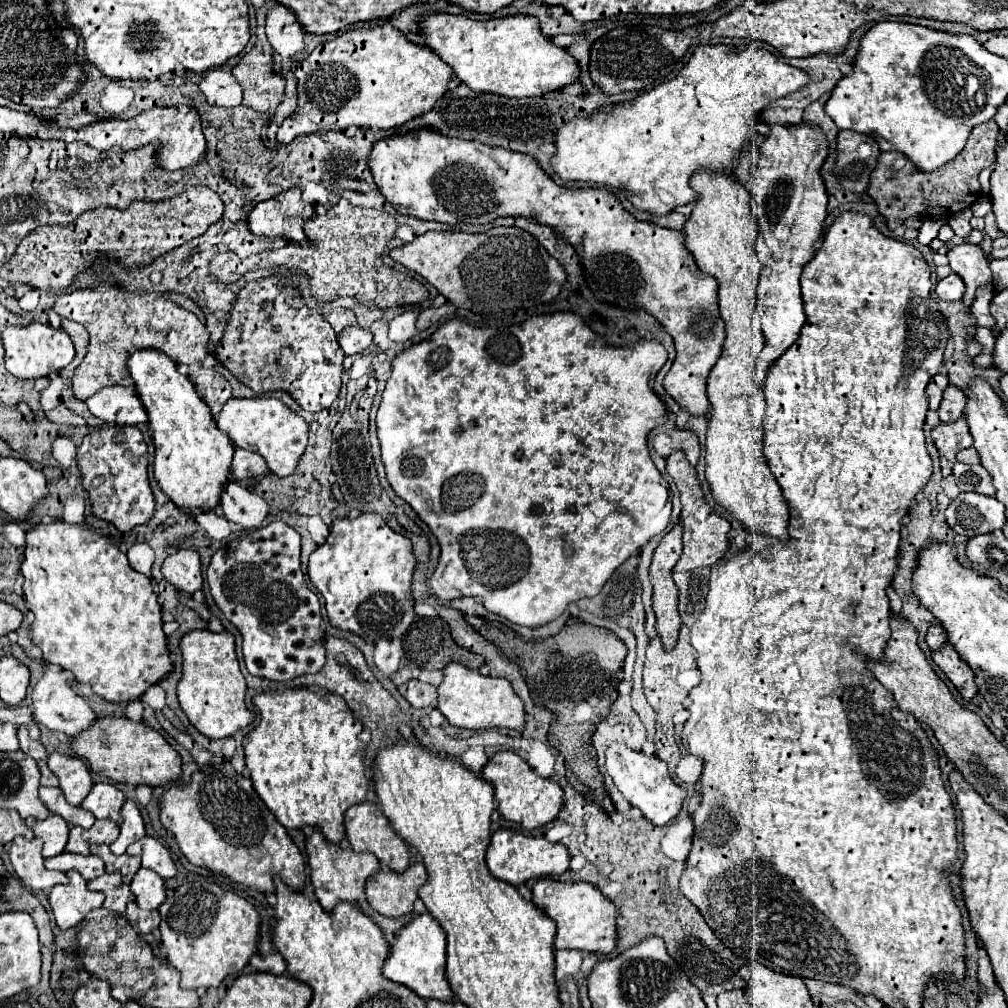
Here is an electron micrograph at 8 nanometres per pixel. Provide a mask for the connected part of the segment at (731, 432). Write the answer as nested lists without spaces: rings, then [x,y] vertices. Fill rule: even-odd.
[[[698,171],[690,179],[690,185],[694,191],[698,191],[700,199],[694,205],[692,215],[686,221],[686,247],[696,259],[696,265],[718,279],[718,305],[720,315],[726,323],[726,341],[724,351],[718,363],[712,367],[706,383],[708,399],[712,405],[710,417],[708,417],[708,429],[706,429],[706,479],[710,483],[712,495],[718,503],[728,507],[732,515],[746,525],[746,529],[754,535],[774,535],[782,541],[786,541],[788,533],[788,505],[782,497],[782,489],[776,481],[776,477],[768,469],[768,461],[764,457],[764,415],[766,415],[766,401],[764,401],[764,389],[754,383],[754,369],[758,361],[758,353],[766,345],[766,337],[760,329],[754,325],[754,311],[756,311],[756,285],[758,285],[758,273],[760,263],[756,259],[756,215],[754,207],[756,203],[749,191],[742,183],[736,181],[730,173],[708,173]]]

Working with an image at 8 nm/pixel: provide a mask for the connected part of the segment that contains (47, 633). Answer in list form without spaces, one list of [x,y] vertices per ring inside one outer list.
[[[54,519],[52,523],[44,525],[38,523],[26,533],[26,549],[24,549],[24,561],[20,565],[20,573],[24,575],[24,599],[28,603],[28,609],[34,613],[34,623],[32,623],[32,643],[42,649],[42,659],[48,663],[56,663],[66,671],[72,671],[76,681],[88,683],[96,695],[100,695],[106,701],[114,703],[128,703],[132,699],[138,699],[150,685],[158,683],[164,675],[172,671],[172,663],[168,657],[166,649],[166,635],[162,631],[162,609],[156,601],[156,593],[150,585],[150,577],[134,571],[126,559],[126,553],[122,553],[106,535],[100,535],[86,525],[72,525],[62,519]]]

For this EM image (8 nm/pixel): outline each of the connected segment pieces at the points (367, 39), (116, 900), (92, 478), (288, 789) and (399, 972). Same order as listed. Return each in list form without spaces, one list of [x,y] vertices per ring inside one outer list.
[[[374,25],[374,27],[354,27],[344,35],[318,45],[304,61],[294,61],[292,71],[298,79],[298,107],[284,119],[278,131],[280,143],[292,143],[298,135],[320,133],[328,129],[348,129],[348,127],[366,127],[366,129],[394,129],[402,123],[428,113],[434,103],[448,91],[448,83],[454,75],[450,65],[446,65],[432,49],[410,43],[396,27],[392,25]]]
[[[104,873],[98,879],[88,881],[88,889],[90,891],[102,891],[106,895],[104,907],[106,909],[116,909],[116,911],[124,911],[126,903],[132,901],[130,891],[126,889],[126,885],[122,883],[122,879],[116,873]]]
[[[114,425],[86,435],[78,447],[76,463],[96,517],[110,521],[120,531],[130,531],[152,517],[154,493],[148,481],[148,449],[140,429]]]
[[[264,691],[254,697],[254,705],[260,711],[260,723],[246,735],[244,753],[256,793],[286,829],[300,829],[304,825],[320,827],[328,841],[340,843],[344,839],[344,811],[350,805],[362,803],[368,793],[368,777],[362,761],[364,745],[358,743],[362,723],[346,707],[346,701],[330,691]]]
[[[430,913],[414,915],[394,937],[388,957],[384,961],[382,973],[400,985],[406,985],[422,999],[440,999],[452,1001],[452,989],[444,977],[444,961],[446,961],[446,935],[444,929]]]

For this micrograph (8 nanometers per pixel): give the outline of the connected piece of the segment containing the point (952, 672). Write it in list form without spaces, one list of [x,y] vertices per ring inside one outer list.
[[[946,643],[942,649],[934,651],[932,659],[946,673],[946,677],[952,681],[952,685],[958,689],[958,693],[962,695],[964,701],[970,701],[972,697],[976,697],[978,687],[974,683],[974,673],[950,643]]]

